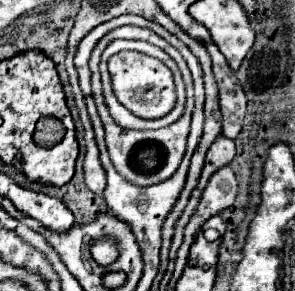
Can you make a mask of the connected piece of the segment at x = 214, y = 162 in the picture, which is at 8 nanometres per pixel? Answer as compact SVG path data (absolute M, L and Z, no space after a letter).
M218 136L218 140L210 146L208 154L206 154L206 164L204 164L204 170L202 170L202 176L200 176L200 182L196 186L196 190L192 192L190 196L190 202L188 202L188 214L194 214L198 202L200 202L200 196L202 196L202 190L208 182L208 178L222 166L228 166L232 162L236 154L236 148L234 148L234 140L228 140L224 136Z

